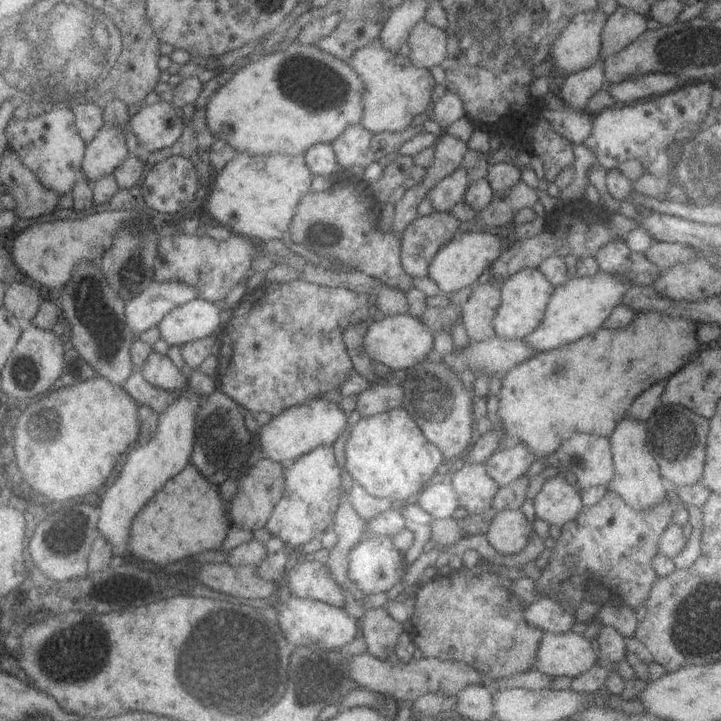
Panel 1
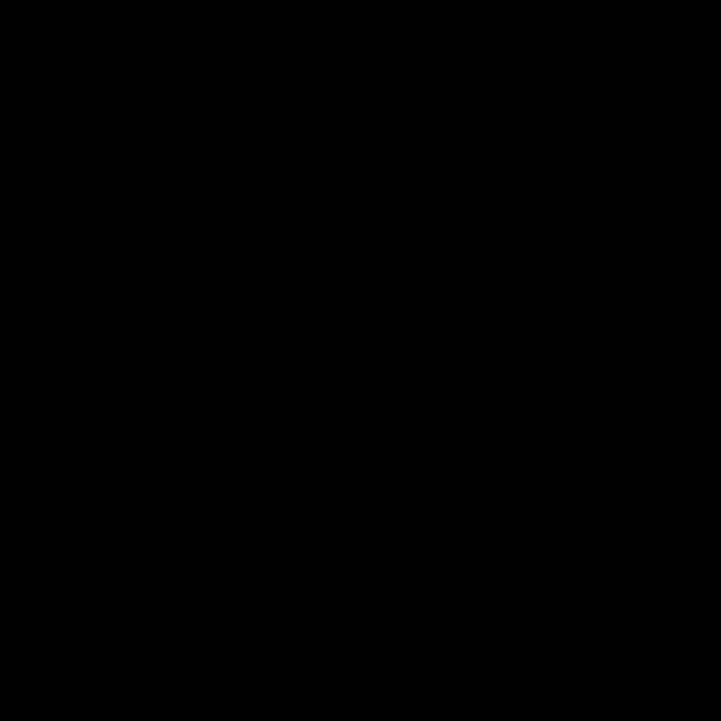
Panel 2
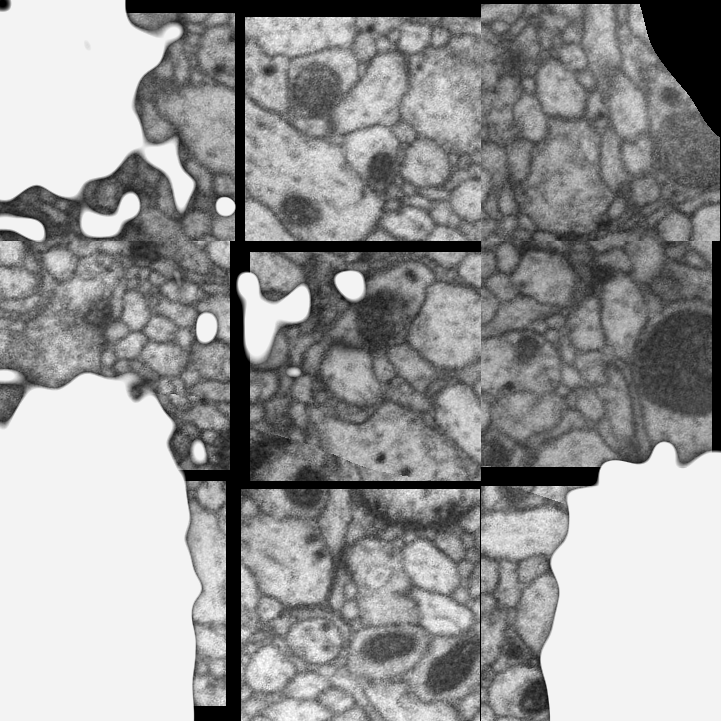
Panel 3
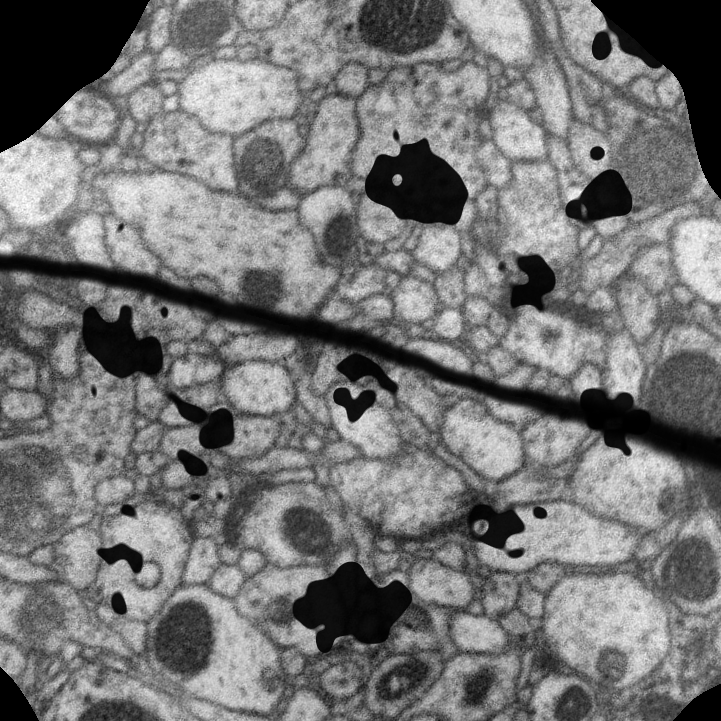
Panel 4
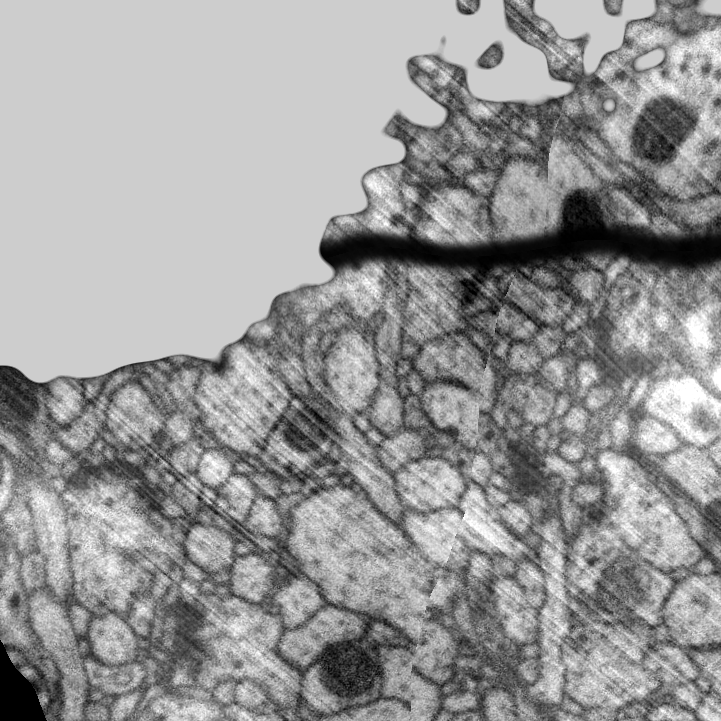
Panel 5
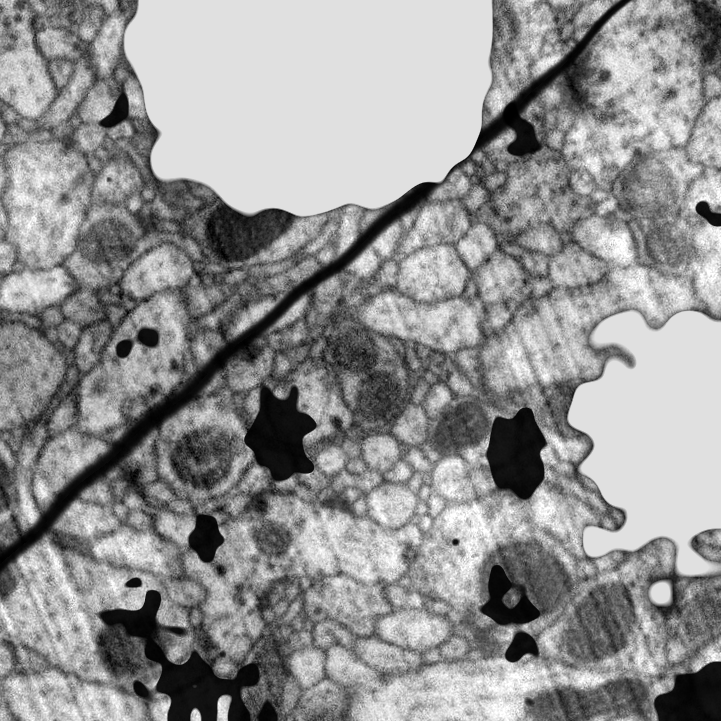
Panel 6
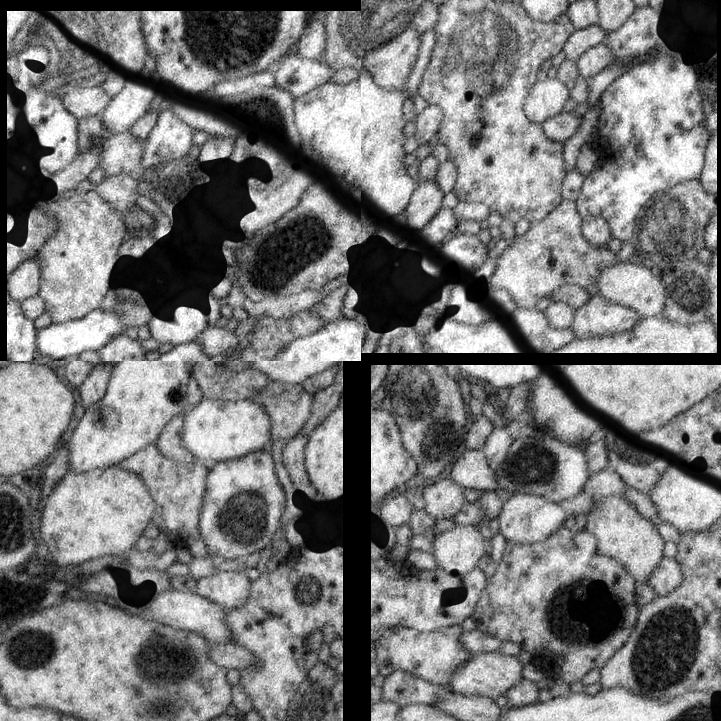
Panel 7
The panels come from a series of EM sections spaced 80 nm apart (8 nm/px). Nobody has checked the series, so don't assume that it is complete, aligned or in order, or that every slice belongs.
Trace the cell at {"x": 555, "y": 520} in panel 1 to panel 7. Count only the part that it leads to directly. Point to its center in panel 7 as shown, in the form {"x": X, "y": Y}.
{"x": 526, "y": 520}

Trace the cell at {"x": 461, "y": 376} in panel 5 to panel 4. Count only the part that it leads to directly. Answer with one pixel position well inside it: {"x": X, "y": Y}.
{"x": 240, "y": 437}

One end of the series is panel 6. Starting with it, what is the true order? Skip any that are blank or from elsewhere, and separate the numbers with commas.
6, 7, 4, 3, 1, 5

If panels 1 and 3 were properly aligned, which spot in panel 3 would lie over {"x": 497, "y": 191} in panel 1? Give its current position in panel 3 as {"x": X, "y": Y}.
{"x": 151, "y": 313}

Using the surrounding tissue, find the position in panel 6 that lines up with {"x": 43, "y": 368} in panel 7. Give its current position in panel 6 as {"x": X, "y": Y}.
{"x": 37, "y": 331}

